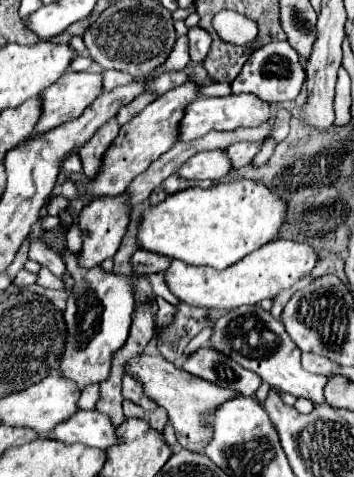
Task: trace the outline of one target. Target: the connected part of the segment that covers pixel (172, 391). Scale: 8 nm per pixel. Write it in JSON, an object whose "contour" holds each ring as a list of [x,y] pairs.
{"contour":[[[140,354],[136,358],[132,358],[130,362],[124,364],[124,370],[128,376],[132,376],[144,390],[144,394],[154,400],[158,406],[162,406],[168,412],[168,418],[176,430],[176,438],[178,444],[186,450],[192,452],[202,452],[204,446],[210,442],[212,430],[202,426],[202,420],[206,414],[210,414],[216,406],[220,406],[222,402],[234,398],[236,394],[230,390],[224,390],[208,380],[196,378],[192,374],[188,374],[186,370],[178,370],[172,362],[168,362],[164,356],[156,354],[156,356],[148,356],[148,354]]]}

